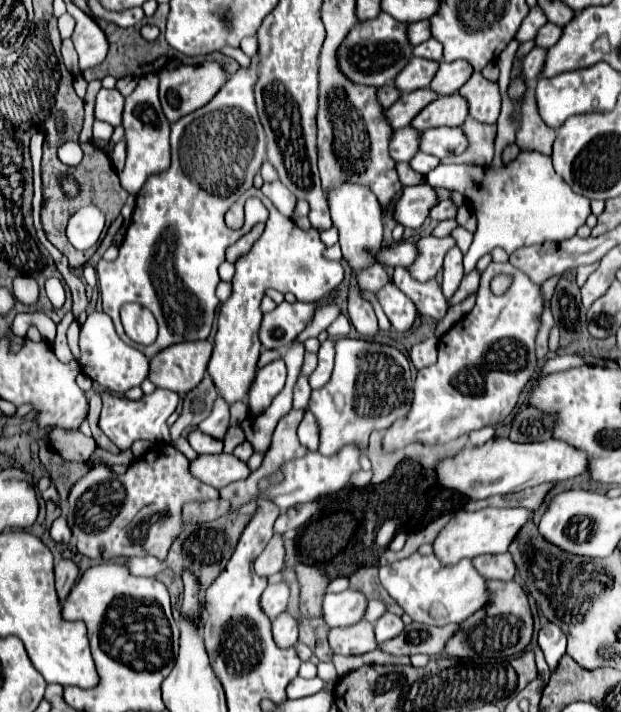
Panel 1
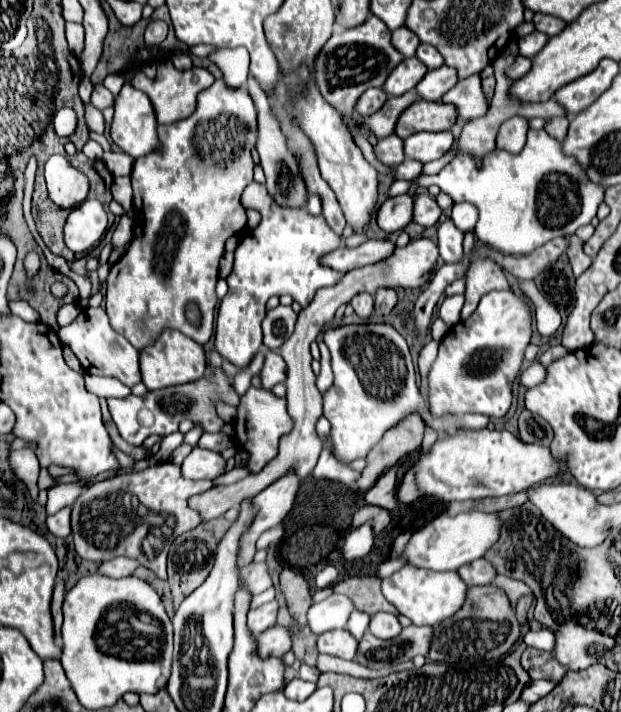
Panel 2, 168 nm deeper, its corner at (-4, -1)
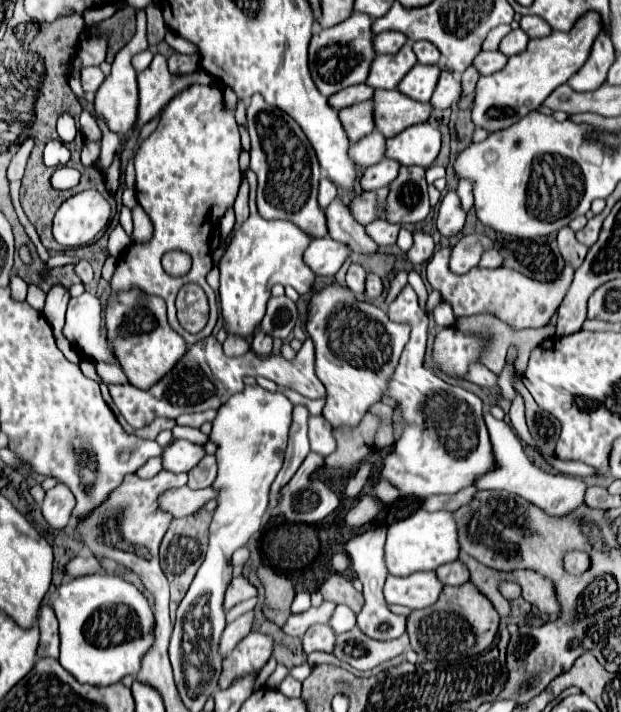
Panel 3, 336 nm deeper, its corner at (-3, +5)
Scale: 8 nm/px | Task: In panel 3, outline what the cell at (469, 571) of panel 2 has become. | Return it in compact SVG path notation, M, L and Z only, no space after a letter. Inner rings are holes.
M455 560L451 564L443 564L443 568L439 568L435 572L437 572L439 580L443 580L443 584L447 584L447 586L461 586L461 584L469 582L469 578L471 578L467 564L461 560Z

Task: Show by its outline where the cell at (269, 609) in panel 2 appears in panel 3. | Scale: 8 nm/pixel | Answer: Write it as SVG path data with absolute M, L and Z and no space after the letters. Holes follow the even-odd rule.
M255 610L243 614L235 622L227 624L227 628L225 628L223 636L221 636L221 644L219 644L223 656L227 656L253 630L253 620L255 620Z

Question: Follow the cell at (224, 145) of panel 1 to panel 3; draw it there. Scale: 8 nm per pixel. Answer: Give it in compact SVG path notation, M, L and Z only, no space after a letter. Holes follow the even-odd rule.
M191 86L187 90L183 90L179 96L175 96L167 108L163 110L157 128L151 132L151 136L141 144L141 148L137 150L135 156L135 174L137 174L137 182L135 182L135 190L137 190L137 202L141 204L141 208L147 212L147 216L153 222L153 236L147 242L133 242L117 260L117 268L113 272L111 278L111 290L113 292L129 292L131 288L141 290L145 294L151 296L159 296L165 300L167 304L167 316L169 316L169 324L175 332L183 334L185 342L189 346L193 346L197 340L207 338L217 322L217 296L215 292L209 288L205 276L209 274L209 270L213 268L213 260L211 260L211 236L213 232L219 228L219 220L225 216L225 212L229 208L233 208L233 202L237 198L237 190L239 190L239 182L241 182L241 170L239 170L239 156L241 156L241 136L239 136L239 126L235 122L235 110L227 106L223 90L217 86ZM169 250L183 250L193 258L193 266L185 276L169 276L165 274L165 270L161 268L161 256ZM183 284L199 284L207 298L209 298L209 306L211 306L211 314L209 314L209 322L207 326L199 332L199 334L191 334L187 330L183 330L177 322L175 316L175 296L179 292L179 288Z

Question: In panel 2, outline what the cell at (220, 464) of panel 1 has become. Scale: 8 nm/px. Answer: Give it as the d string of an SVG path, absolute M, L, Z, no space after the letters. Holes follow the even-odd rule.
M194 446L182 462L182 476L188 480L214 480L224 474L224 458L218 452Z

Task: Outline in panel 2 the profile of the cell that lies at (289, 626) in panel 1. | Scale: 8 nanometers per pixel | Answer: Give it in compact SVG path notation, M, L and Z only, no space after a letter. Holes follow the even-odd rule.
M272 626L258 636L256 654L260 658L270 658L270 656L282 658L290 650L290 646L292 646L292 640L288 630L284 630L282 626Z

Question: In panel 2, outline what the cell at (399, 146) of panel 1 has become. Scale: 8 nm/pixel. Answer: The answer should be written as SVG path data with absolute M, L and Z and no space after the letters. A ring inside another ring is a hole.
M390 134L388 138L382 138L376 142L374 154L384 166L398 166L404 160L402 146L404 146L404 142L396 134Z

